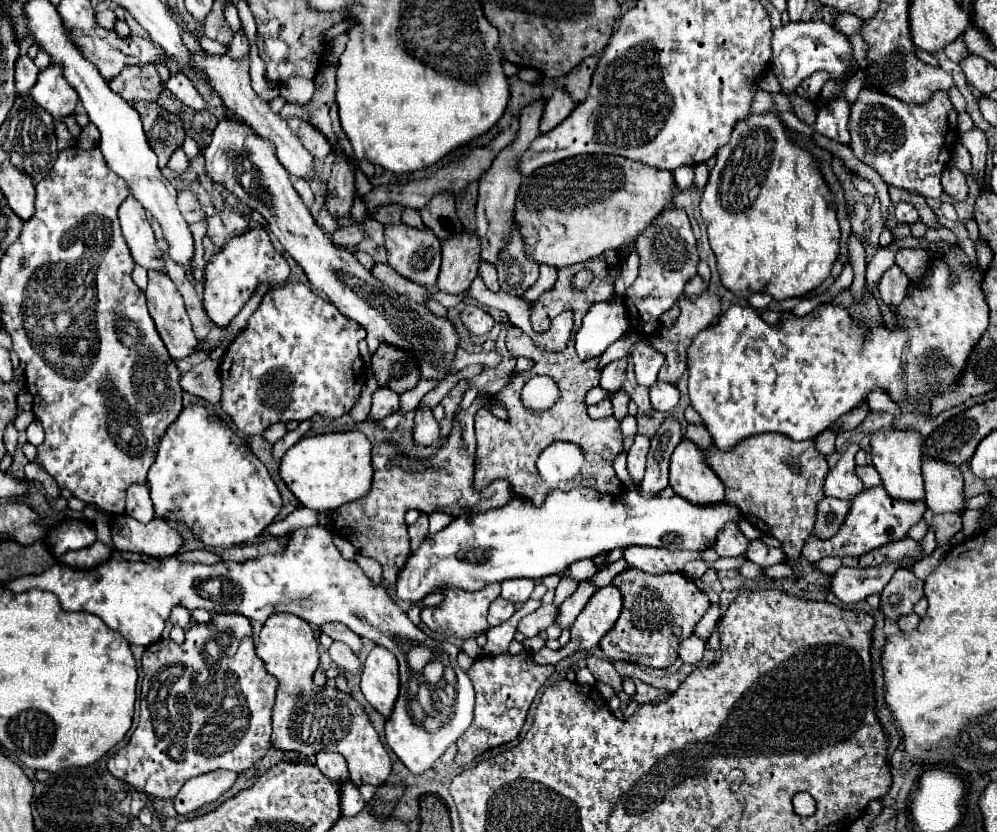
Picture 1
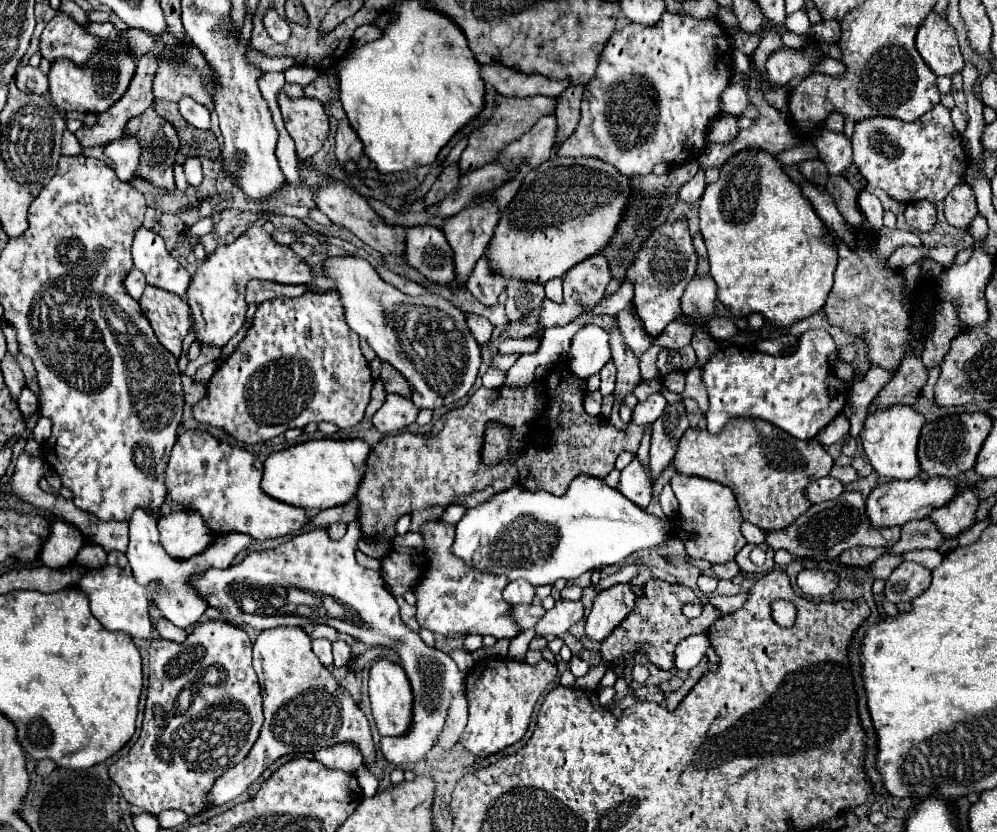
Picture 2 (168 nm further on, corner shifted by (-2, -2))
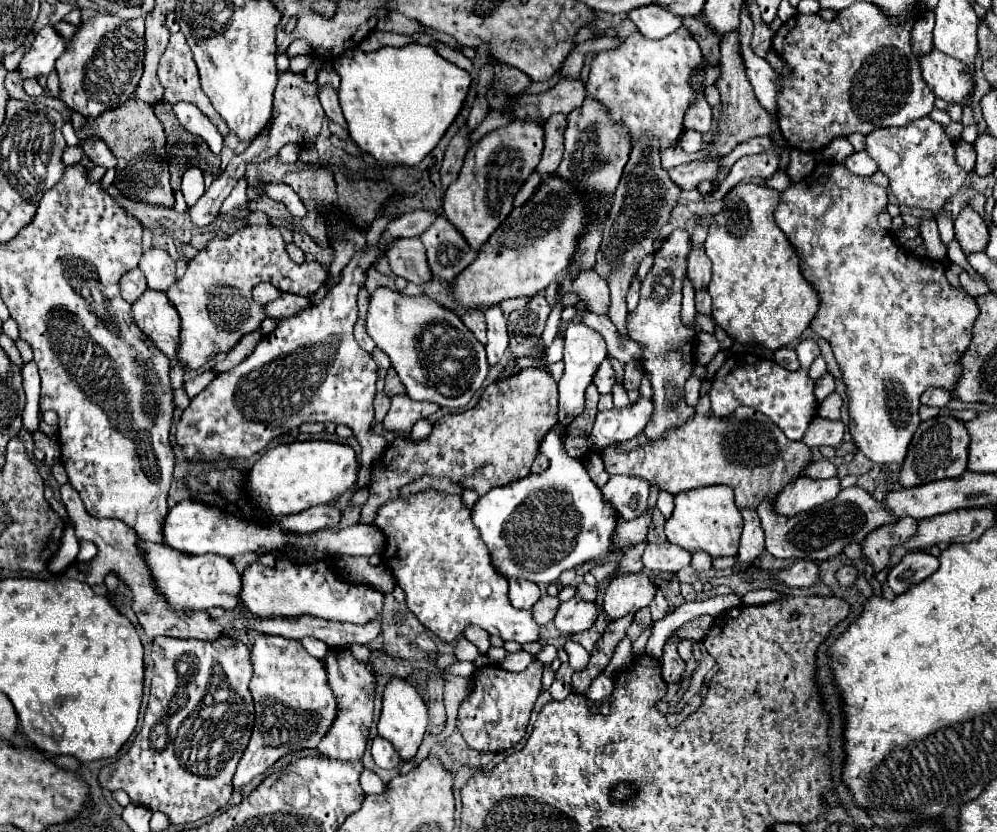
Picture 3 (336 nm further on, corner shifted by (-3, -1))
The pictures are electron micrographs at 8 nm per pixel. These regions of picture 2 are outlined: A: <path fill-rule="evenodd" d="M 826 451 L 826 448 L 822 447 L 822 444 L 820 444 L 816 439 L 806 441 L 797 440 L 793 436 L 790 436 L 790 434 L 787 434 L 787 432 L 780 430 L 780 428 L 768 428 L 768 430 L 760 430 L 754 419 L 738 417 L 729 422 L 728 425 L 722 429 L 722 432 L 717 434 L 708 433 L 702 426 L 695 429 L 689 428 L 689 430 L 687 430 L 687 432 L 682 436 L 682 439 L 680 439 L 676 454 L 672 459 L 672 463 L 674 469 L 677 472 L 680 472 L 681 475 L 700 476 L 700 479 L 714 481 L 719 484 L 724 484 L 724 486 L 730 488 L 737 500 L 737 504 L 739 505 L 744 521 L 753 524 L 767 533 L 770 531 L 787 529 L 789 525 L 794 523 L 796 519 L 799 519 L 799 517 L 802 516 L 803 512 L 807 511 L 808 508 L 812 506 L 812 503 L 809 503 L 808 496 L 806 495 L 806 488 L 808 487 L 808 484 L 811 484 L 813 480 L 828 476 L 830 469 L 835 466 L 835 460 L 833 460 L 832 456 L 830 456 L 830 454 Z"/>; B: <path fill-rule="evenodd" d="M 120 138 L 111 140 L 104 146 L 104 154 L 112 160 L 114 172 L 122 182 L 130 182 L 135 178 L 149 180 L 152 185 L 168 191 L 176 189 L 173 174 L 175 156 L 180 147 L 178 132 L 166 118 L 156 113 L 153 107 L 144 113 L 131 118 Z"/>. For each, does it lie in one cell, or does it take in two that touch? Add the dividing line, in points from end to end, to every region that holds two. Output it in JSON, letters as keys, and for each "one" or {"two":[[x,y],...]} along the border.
{"A":"one","B":{"two":[[126,132],[134,132],[140,140],[139,176]]}}

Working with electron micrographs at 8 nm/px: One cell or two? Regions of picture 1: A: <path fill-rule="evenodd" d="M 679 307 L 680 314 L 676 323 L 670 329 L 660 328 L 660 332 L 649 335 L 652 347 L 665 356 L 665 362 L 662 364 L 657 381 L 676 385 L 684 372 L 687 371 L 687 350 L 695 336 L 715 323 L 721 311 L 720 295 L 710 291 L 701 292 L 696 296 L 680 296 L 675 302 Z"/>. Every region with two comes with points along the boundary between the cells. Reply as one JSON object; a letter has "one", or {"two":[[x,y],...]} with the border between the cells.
{"A":"one"}

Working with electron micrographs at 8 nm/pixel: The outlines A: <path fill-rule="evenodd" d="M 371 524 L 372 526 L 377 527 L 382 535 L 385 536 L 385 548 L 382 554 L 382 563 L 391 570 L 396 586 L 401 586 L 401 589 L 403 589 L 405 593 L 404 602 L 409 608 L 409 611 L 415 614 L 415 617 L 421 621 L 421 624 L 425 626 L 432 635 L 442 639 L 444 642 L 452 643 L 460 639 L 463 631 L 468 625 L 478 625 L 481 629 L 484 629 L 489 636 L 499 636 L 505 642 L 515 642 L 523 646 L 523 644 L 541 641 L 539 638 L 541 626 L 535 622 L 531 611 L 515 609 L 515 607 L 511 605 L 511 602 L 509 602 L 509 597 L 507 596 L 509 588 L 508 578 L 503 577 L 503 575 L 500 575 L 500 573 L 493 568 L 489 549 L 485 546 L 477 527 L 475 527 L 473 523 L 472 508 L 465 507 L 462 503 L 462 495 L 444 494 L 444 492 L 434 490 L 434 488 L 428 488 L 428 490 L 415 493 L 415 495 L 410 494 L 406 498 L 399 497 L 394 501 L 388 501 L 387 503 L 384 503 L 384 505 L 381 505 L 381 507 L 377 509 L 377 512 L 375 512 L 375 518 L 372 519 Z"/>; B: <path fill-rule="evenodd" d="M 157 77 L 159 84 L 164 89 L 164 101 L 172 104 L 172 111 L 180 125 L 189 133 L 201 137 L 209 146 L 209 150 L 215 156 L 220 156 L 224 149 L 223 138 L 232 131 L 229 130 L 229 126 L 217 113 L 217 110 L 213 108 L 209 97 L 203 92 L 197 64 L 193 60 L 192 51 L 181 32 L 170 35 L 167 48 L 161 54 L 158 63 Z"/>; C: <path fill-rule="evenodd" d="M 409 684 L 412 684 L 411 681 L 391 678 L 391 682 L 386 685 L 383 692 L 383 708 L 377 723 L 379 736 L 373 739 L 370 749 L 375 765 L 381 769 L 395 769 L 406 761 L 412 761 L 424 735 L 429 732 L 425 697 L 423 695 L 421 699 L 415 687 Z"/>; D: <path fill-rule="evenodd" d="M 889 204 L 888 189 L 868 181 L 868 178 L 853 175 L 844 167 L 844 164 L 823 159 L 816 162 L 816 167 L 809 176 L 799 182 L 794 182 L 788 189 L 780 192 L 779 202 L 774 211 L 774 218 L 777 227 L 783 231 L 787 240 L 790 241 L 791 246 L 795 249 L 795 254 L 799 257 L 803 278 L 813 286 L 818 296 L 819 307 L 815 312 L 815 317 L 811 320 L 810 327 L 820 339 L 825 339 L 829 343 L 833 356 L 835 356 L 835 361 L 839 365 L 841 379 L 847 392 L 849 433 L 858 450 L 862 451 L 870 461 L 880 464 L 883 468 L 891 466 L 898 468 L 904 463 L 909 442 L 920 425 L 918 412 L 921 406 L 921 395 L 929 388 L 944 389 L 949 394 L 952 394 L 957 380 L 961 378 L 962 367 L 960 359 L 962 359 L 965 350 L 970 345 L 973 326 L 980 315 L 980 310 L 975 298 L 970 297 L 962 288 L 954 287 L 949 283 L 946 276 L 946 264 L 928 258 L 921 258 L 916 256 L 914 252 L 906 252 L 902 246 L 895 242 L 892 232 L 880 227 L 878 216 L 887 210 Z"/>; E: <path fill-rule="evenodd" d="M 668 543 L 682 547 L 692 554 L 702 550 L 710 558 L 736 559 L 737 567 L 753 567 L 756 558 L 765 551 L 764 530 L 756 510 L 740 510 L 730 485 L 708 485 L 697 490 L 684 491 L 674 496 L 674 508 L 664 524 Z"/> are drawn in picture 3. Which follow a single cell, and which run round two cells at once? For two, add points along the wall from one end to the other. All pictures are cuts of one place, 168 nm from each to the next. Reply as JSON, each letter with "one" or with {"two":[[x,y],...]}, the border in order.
{"A":"one","B":{"two":[[172,104],[183,101],[195,105],[223,137]]},"C":{"two":[[379,736],[386,738],[391,743],[398,757],[403,762]]},"D":"one","E":{"two":[[741,510],[743,526],[735,558]]}}

